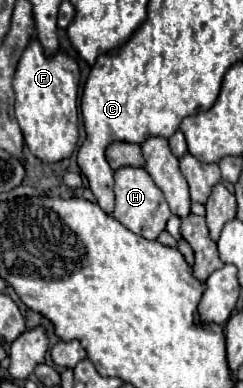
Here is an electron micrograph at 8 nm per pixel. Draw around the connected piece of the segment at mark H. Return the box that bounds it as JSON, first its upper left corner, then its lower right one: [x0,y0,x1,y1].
[113,166,171,240]

